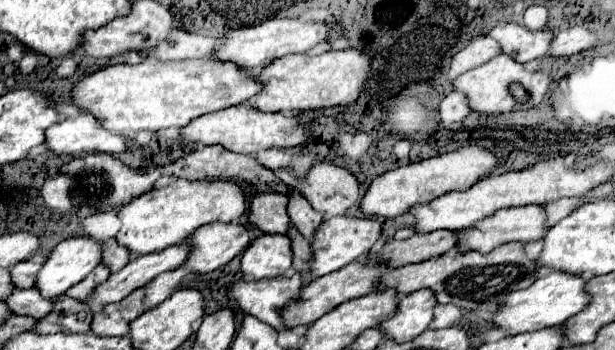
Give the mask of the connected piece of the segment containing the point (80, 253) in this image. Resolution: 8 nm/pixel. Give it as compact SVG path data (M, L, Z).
M92 236L66 238L48 256L46 264L40 270L40 276L36 278L36 288L40 288L40 292L46 298L54 298L54 296L64 294L68 288L82 282L96 266L102 264L102 250L104 250L104 244L98 238L92 238Z

